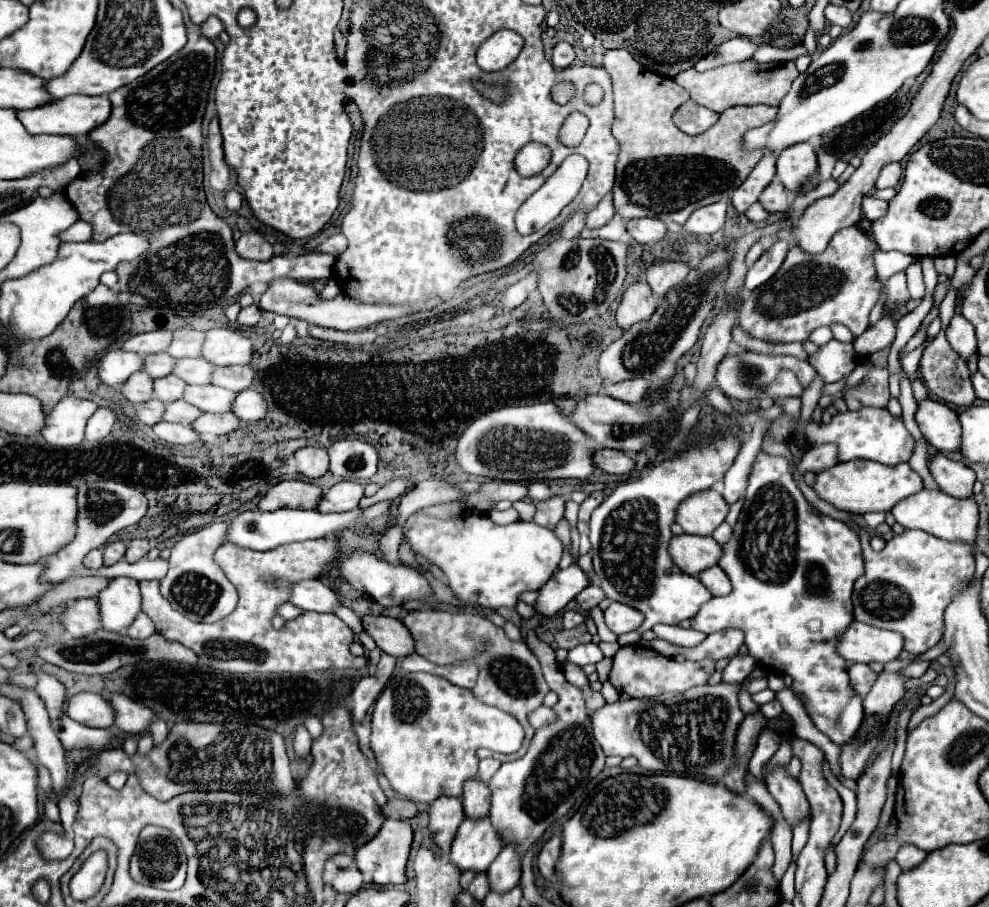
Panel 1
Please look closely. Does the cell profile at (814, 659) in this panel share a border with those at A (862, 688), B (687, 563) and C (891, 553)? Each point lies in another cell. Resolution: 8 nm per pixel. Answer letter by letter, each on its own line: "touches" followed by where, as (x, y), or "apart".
A: touches (850, 684)
B: touches (720, 554)
C: touches (863, 566)

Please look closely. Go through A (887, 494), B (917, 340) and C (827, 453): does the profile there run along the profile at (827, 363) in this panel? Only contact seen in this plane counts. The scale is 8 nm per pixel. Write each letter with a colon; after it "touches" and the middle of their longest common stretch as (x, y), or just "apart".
A: apart
B: apart
C: apart

